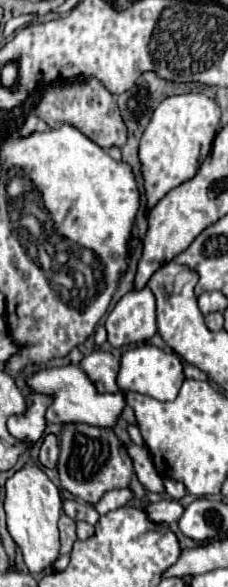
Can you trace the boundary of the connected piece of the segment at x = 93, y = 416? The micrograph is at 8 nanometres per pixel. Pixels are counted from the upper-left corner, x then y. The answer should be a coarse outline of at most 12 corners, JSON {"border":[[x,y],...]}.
{"border":[[76,367],[32,373],[28,385],[52,395],[50,423],[114,427],[124,391],[98,393]]}

